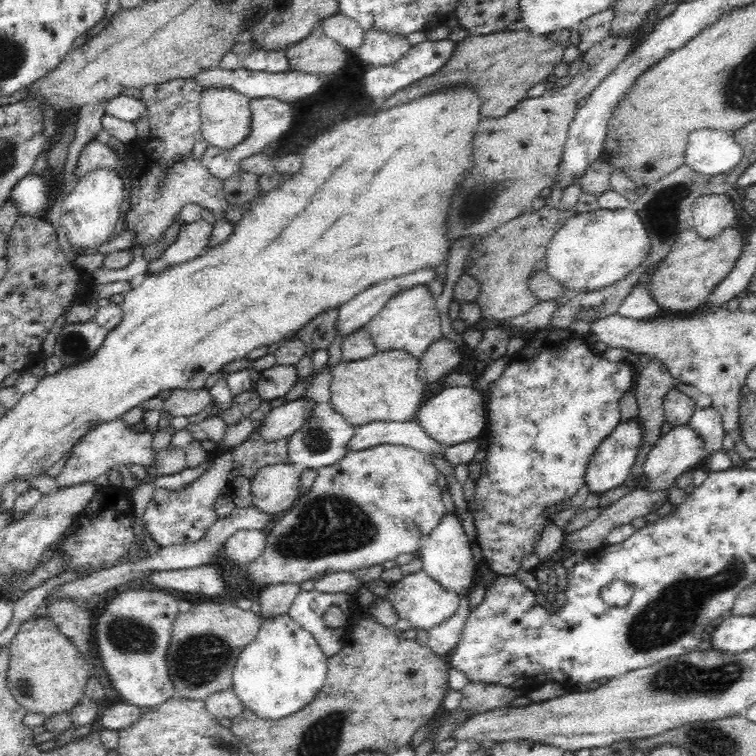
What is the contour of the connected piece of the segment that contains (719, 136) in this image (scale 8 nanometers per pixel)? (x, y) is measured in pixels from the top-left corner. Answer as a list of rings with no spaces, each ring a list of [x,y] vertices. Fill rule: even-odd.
[[[705,129],[689,137],[684,165],[700,174],[724,176],[738,166],[742,157],[743,149],[736,142],[733,132]]]

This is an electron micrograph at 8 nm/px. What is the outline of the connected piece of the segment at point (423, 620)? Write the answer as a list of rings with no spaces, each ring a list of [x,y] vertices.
[[[420,570],[414,574],[403,576],[400,580],[389,584],[387,597],[384,599],[392,602],[400,619],[404,619],[416,630],[430,630],[438,624],[451,618],[459,606],[461,596],[442,587],[427,572]]]

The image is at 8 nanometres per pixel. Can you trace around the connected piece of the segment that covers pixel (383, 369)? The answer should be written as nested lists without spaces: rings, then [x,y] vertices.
[[[405,350],[376,351],[362,360],[340,361],[331,368],[331,405],[357,427],[369,422],[416,420],[425,397],[424,380],[418,377],[420,359]]]

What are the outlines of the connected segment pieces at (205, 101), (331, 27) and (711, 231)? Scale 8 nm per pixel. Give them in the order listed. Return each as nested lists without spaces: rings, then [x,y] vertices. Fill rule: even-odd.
[[[204,89],[199,102],[201,134],[204,141],[208,142],[209,146],[216,146],[221,150],[232,150],[244,144],[252,132],[250,130],[252,111],[249,102],[250,98],[232,89]]]
[[[334,14],[330,18],[326,18],[320,22],[319,27],[324,31],[324,35],[328,39],[332,39],[344,47],[346,50],[356,50],[362,46],[364,42],[364,30],[354,19],[348,18],[344,14]]]
[[[724,194],[699,196],[691,209],[694,230],[704,240],[720,234],[726,227],[734,228],[738,224],[736,208]]]

